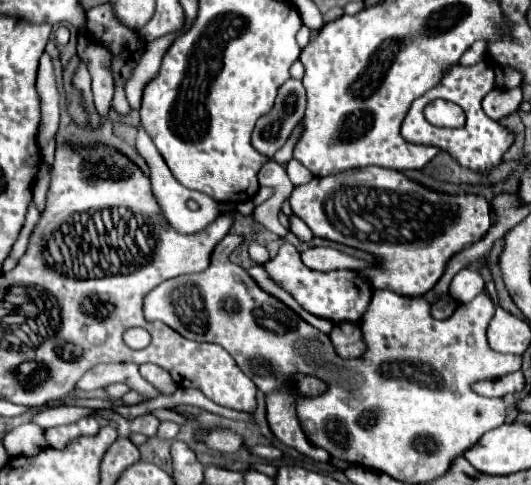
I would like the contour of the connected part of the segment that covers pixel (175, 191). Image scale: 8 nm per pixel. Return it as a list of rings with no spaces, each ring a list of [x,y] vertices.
[[[138,127],[136,147],[138,147],[138,153],[144,157],[148,169],[150,169],[148,179],[150,179],[152,195],[154,195],[154,199],[156,199],[156,203],[158,203],[158,207],[160,207],[160,215],[166,219],[166,223],[168,223],[172,229],[180,231],[180,233],[202,231],[204,227],[208,227],[208,225],[216,219],[216,215],[218,215],[218,203],[216,203],[212,197],[208,197],[208,195],[204,195],[204,193],[200,193],[200,191],[192,191],[192,189],[186,189],[184,185],[180,185],[180,183],[172,177],[168,165],[164,163],[164,159],[160,157],[158,149],[156,149],[154,143],[152,143],[152,139],[144,133],[142,127]]]

